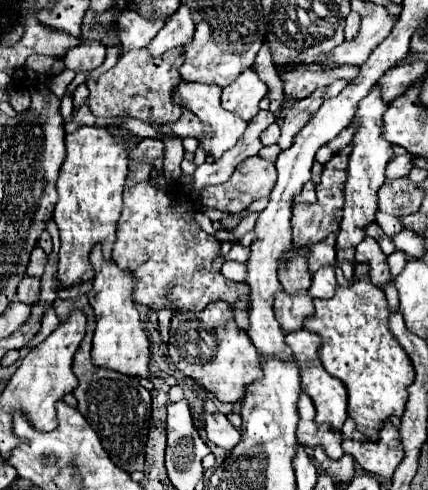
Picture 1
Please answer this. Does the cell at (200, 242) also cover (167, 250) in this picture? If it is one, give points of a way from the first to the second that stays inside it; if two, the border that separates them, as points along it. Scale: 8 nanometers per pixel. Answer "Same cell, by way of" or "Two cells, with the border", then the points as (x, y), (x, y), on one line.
Same cell, by way of (182, 242)

